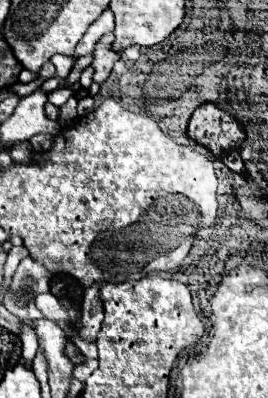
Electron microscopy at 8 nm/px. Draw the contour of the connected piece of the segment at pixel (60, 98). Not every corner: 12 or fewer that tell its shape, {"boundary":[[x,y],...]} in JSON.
{"boundary":[[72,89],[52,91],[48,101],[62,107],[72,97]]}

